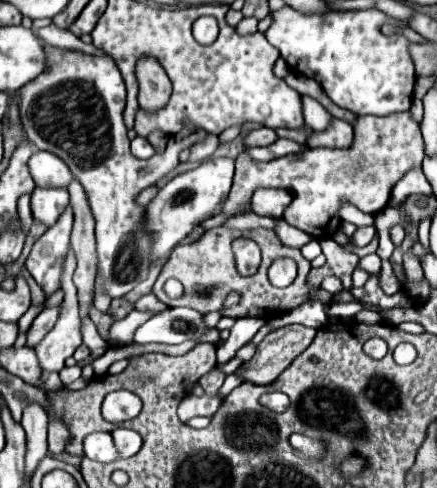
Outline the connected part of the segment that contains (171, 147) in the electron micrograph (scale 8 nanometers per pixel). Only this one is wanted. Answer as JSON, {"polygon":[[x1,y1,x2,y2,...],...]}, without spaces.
{"polygon":[[45,46,47,50,47,70,45,74,37,76,37,80,31,80,29,84,25,84,21,90,19,90,19,106,21,106,21,122,23,122,23,128,25,128,25,134,29,136,29,140,39,148,39,150,47,150,47,152,53,152,57,154,67,166,69,170,73,172,73,176,83,184,87,196,89,196,89,204,93,208,93,216,95,216,95,236,97,236,97,274,103,278,103,292,109,296,109,298,121,298,125,296,127,292,131,292,141,280,147,278,147,272,149,272,149,236,145,236,145,232,141,232,141,206,135,204,135,196,147,188,147,186,153,186,159,178,163,178,169,170,173,170,175,166,179,164,179,152,183,148,189,148,191,144,199,142,201,138,205,138,205,130,201,128,193,128,193,124,185,122,185,132,169,136,168,143,163,154,155,153,149,160,137,160,131,150,129,150,129,138,127,138,127,128,123,124,123,108,125,108,125,98,127,98,127,90,125,90,125,82,123,82,123,76,115,64,115,60,111,56,87,56,87,54,81,54,81,52,71,52,71,50,61,50,61,48,53,48,53,46]]}

